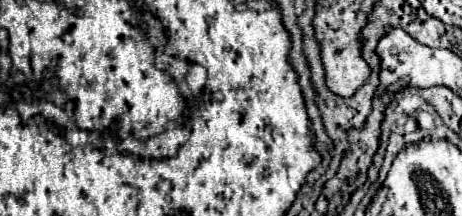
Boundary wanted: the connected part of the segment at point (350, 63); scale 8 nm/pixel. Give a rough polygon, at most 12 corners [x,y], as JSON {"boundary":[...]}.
{"boundary":[[322,57],[326,85],[352,97],[368,79],[360,57]]}

